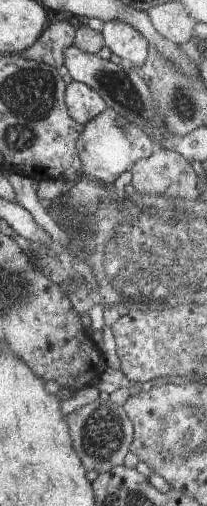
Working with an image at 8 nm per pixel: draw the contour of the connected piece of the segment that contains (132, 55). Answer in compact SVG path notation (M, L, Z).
M110 20L104 24L105 44L119 56L123 64L132 68L141 67L149 57L148 39L131 24L123 20Z

